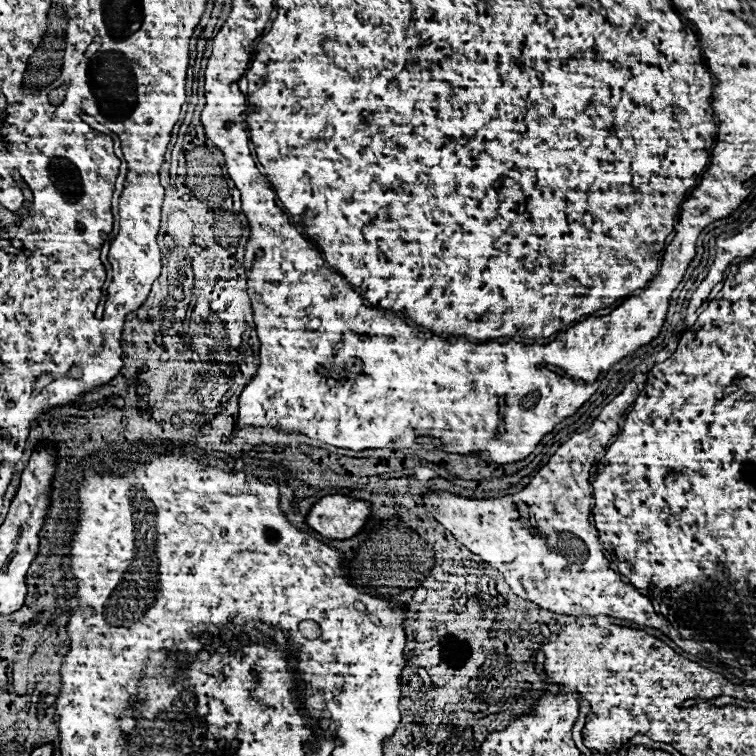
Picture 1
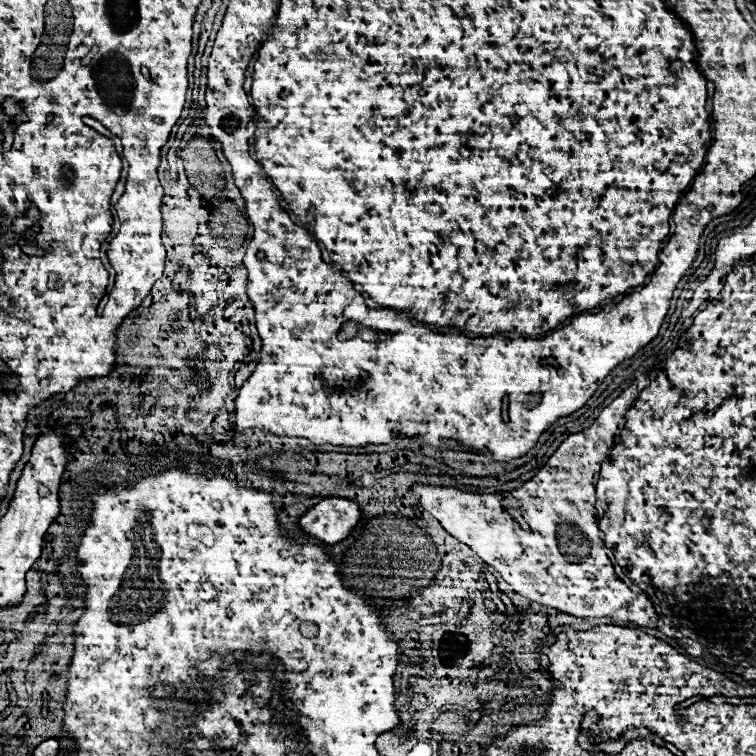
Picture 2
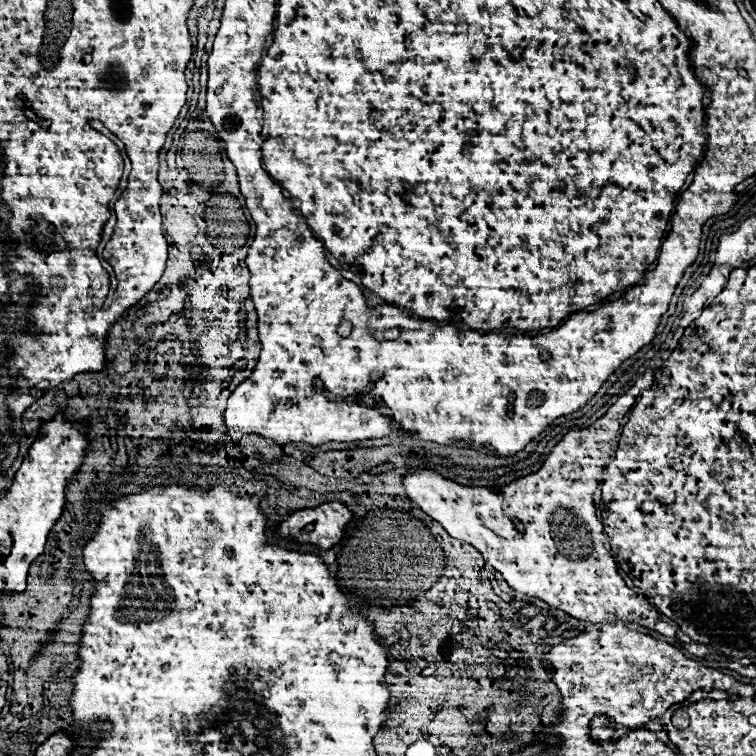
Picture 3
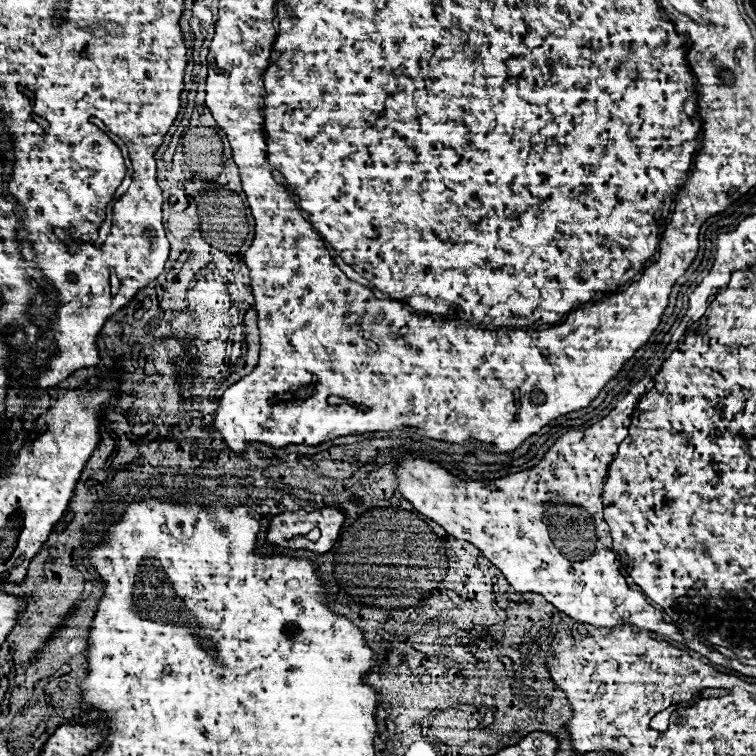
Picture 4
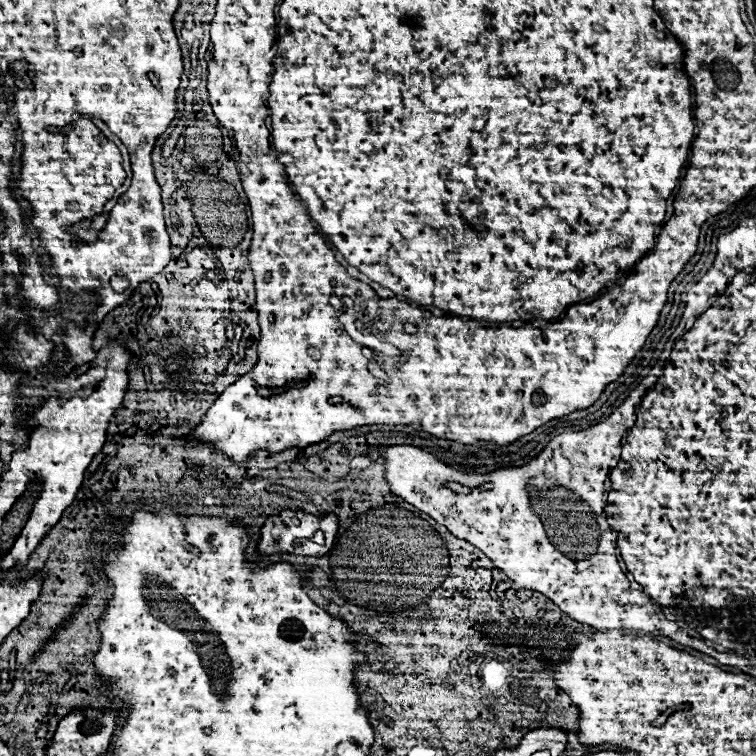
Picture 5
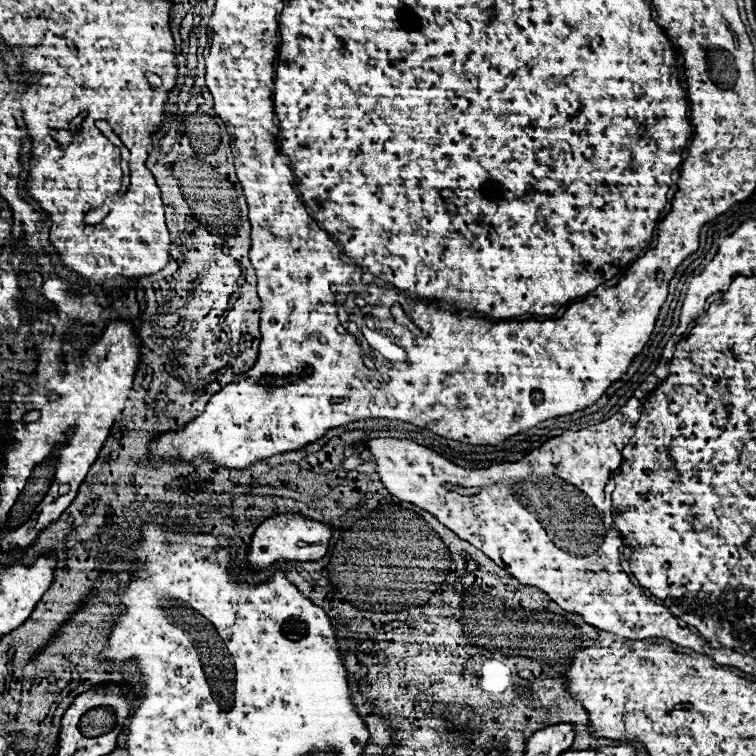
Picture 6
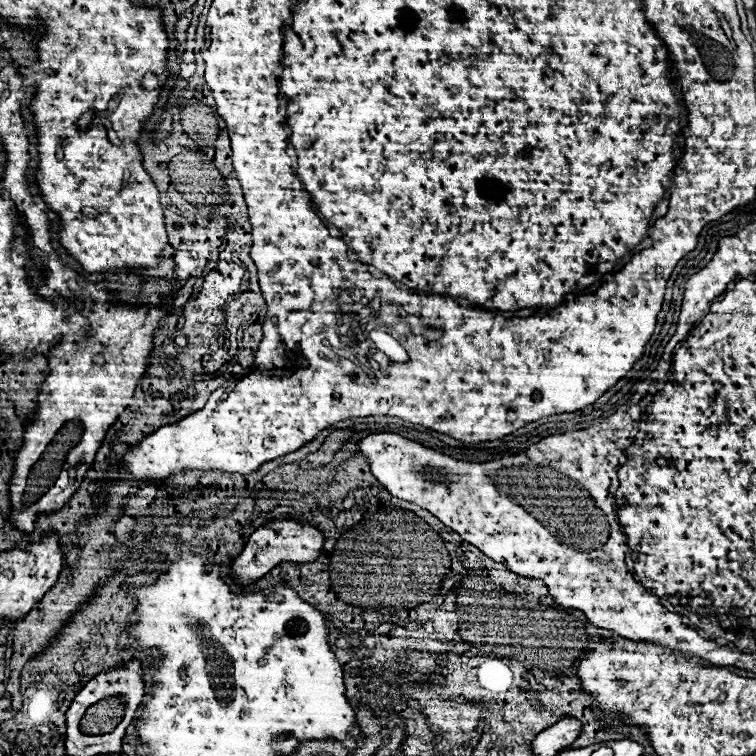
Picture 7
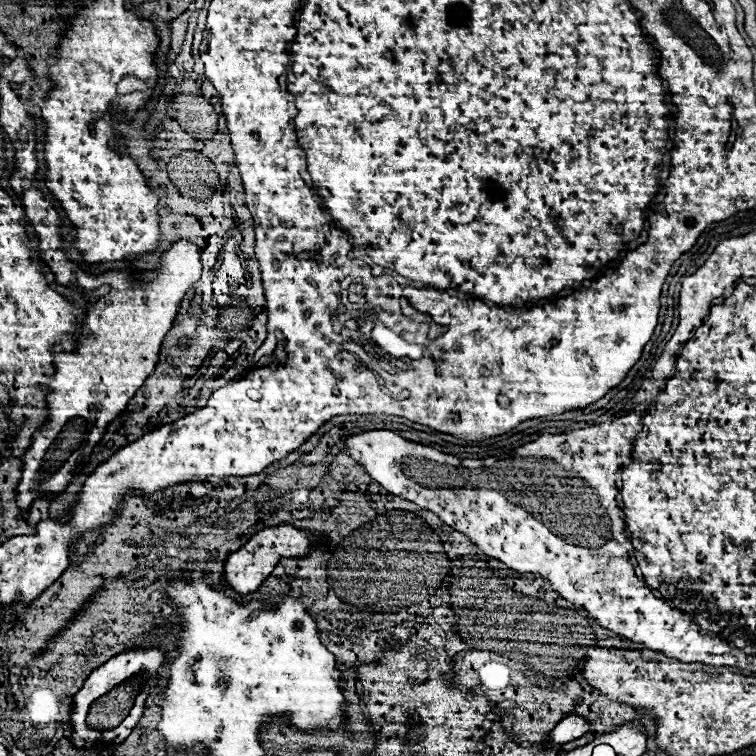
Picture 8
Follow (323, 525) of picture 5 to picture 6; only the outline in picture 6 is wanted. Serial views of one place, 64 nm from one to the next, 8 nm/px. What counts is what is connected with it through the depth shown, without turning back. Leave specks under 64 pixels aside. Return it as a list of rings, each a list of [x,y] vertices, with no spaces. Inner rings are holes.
[[[282,514],[276,518],[264,520],[250,542],[250,550],[246,556],[246,564],[254,572],[262,572],[278,560],[298,560],[298,562],[314,562],[320,560],[328,550],[328,540],[332,536],[332,528],[324,526],[316,520],[302,518],[296,514]]]

